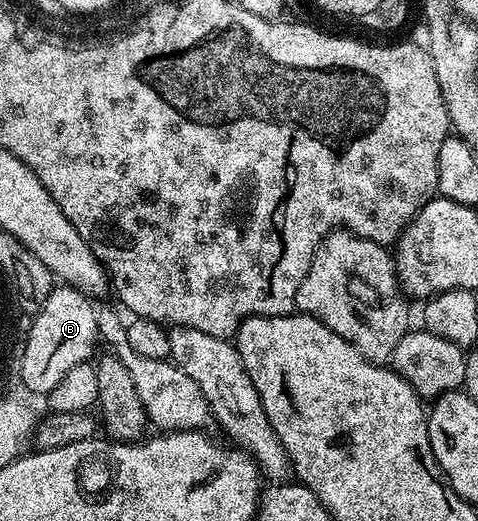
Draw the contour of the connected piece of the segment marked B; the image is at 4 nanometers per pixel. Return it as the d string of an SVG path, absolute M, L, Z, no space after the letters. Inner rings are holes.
M66 284L52 285L49 296L34 311L31 326L25 334L31 337L24 350L27 358L21 361L21 383L32 395L46 396L58 382L77 364L88 361L100 341L97 306L87 295Z

